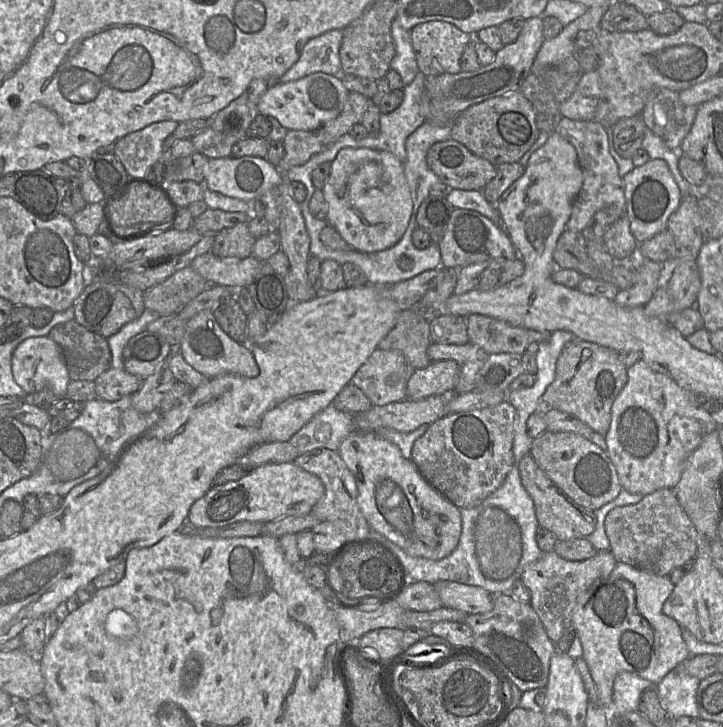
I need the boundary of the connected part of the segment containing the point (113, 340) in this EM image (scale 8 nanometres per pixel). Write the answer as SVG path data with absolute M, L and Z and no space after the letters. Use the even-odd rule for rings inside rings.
M146 308L139 318L125 324L117 333L107 338L113 368L124 370L122 352L125 345L132 337L147 330L147 325L158 317L157 312Z

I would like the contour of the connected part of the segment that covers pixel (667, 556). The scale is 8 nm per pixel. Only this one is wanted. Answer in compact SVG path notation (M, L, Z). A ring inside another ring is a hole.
M662 488L643 496L635 504L613 508L605 518L604 527L610 552L617 562L655 575L669 576L674 569L696 555L696 529L673 489Z

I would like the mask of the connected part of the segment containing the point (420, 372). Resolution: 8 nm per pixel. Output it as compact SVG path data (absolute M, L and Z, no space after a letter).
M454 360L431 361L428 366L413 371L407 383L406 399L453 395L458 377L459 366Z

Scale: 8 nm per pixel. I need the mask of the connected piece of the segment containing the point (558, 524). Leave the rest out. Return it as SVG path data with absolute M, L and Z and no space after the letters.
M530 454L520 459L518 470L521 483L533 501L536 519L540 528L550 531L557 541L586 538L594 531L596 525L595 513L576 504L564 494L544 475Z

